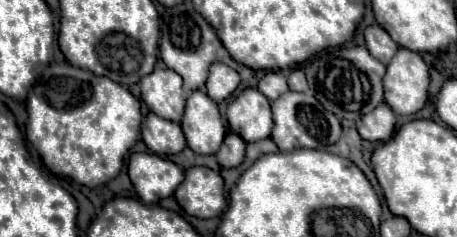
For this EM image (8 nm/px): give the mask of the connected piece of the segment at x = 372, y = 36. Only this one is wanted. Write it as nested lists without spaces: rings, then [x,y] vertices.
[[[372,24],[364,30],[364,40],[366,40],[366,48],[370,50],[370,54],[374,58],[380,58],[380,62],[384,64],[388,64],[392,54],[398,50],[398,44],[392,42],[390,34],[378,24]]]

